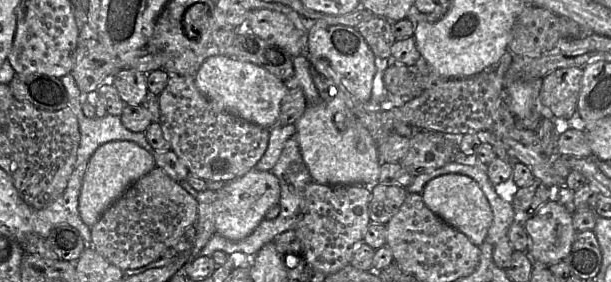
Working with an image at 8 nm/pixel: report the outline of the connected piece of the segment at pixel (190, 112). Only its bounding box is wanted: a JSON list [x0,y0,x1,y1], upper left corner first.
[159,75,270,182]

